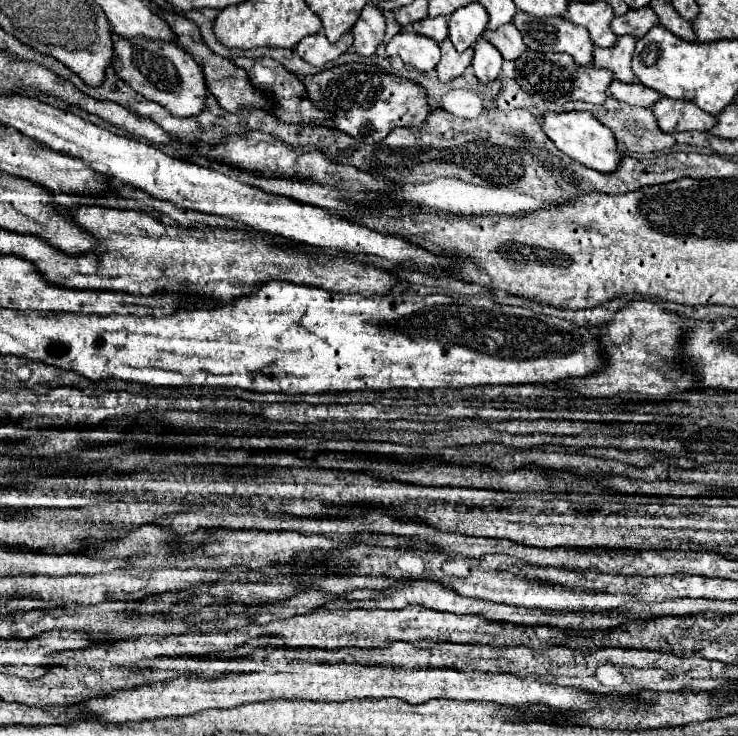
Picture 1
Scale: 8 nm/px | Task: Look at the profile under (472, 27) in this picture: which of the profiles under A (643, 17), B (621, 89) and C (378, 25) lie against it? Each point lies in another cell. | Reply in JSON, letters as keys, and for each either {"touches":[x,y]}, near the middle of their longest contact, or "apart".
{"A":"apart","B":"apart","C":"apart"}

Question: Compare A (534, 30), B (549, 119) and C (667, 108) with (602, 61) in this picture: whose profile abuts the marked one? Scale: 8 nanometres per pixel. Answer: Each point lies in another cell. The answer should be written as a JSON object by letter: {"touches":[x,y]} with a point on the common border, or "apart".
{"A":{"touches":[592,55]},"B":"apart","C":"apart"}

